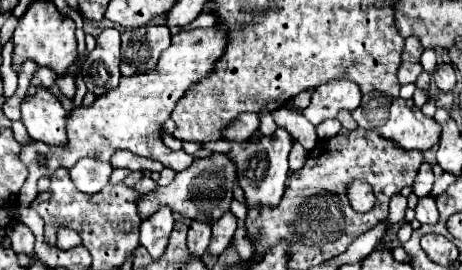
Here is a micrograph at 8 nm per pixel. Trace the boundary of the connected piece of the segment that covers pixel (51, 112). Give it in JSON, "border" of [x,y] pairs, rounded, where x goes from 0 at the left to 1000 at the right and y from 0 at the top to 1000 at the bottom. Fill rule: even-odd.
{"border":[[[82,319],[78,348],[61,348],[48,370],[48,452],[74,519],[100,533],[143,526],[143,452],[139,400],[130,370],[104,333]]]}

